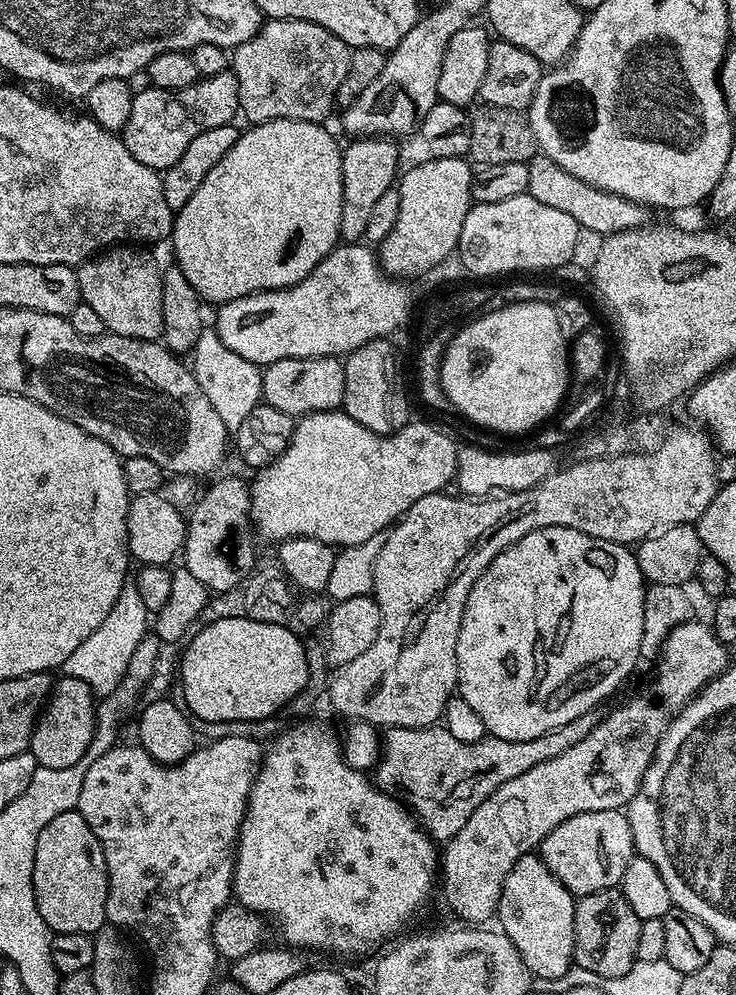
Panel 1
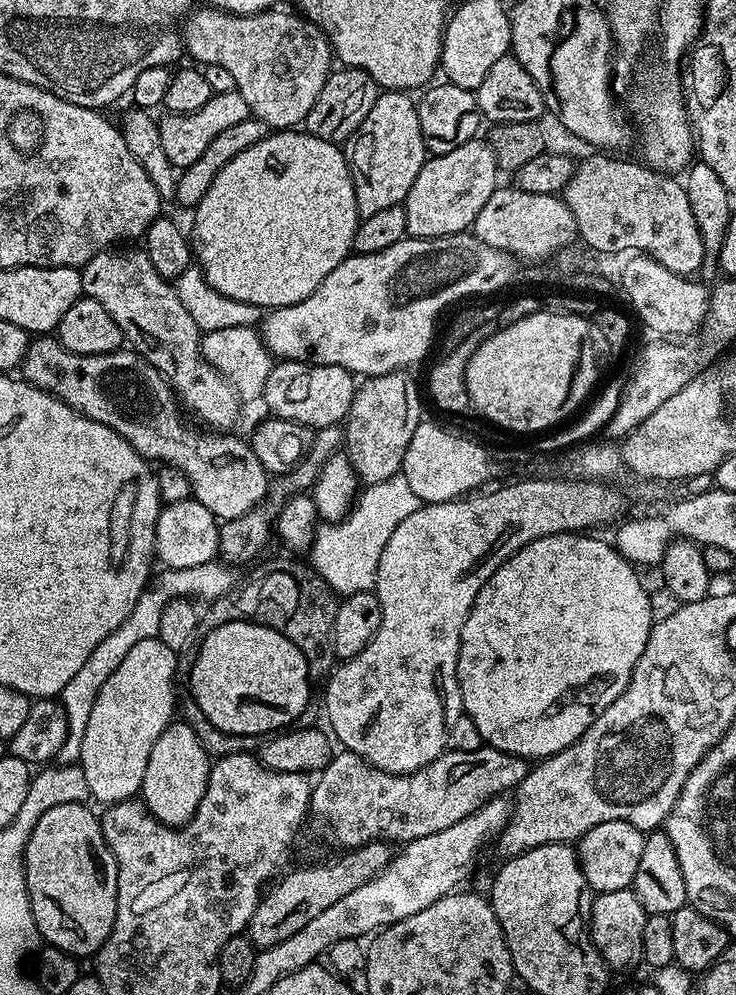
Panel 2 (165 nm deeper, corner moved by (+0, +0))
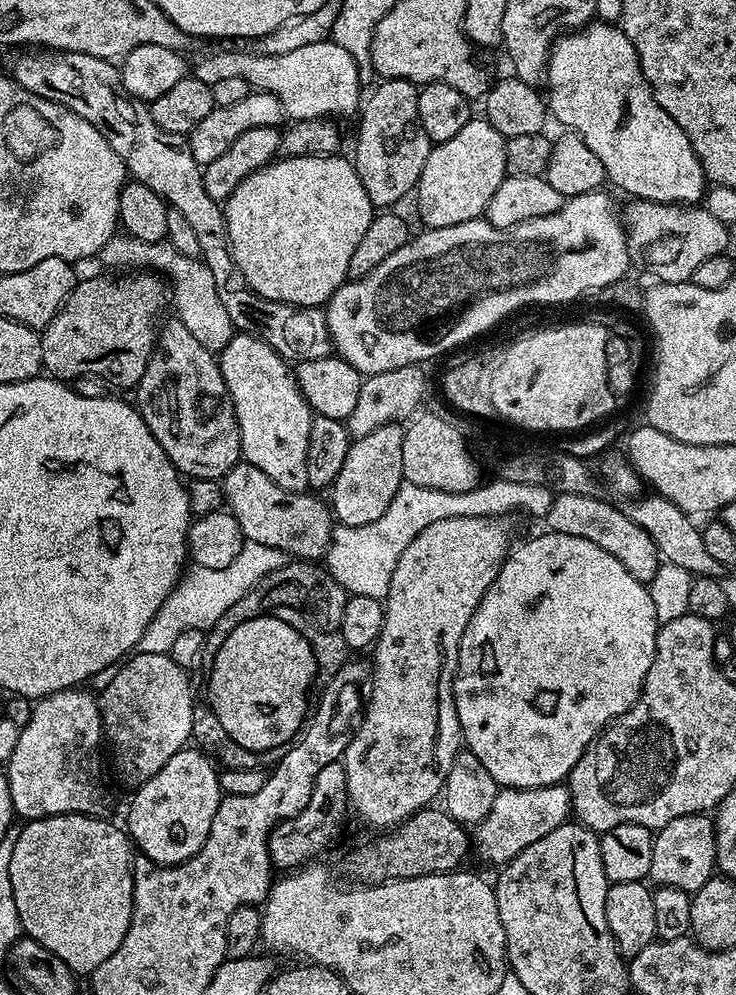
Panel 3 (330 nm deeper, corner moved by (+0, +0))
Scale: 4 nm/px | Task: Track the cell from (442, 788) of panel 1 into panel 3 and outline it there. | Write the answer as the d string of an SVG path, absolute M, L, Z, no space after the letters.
M337 762L322 766L310 794L310 802L294 818L283 820L268 835L268 853L273 865L280 870L295 870L311 861L323 848L332 844L332 839L340 832L344 824L344 808L349 807L348 787L344 781L344 765Z

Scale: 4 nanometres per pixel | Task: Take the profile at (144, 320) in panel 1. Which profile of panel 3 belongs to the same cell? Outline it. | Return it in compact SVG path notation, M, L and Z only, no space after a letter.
M180 319L167 320L163 321L159 329L156 351L146 366L146 374L142 374L140 383L134 389L135 407L146 422L146 426L150 426L150 434L154 434L162 450L166 450L177 472L194 480L210 478L223 481L232 467L242 460L240 431L228 387L222 378L220 365L214 353L202 346L189 330L186 330Z

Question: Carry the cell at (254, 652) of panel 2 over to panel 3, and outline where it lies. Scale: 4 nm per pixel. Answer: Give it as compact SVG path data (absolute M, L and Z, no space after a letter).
M275 614L255 616L234 626L234 630L226 634L226 642L218 646L218 654L210 661L210 668L210 711L215 720L222 722L222 730L226 730L226 734L230 734L238 746L257 754L268 752L271 748L283 749L305 727L310 712L308 691L312 688L312 679L318 676L316 655L312 653L310 642L306 642L306 638L302 638L294 626L279 620Z

